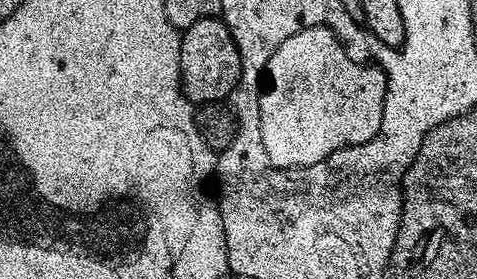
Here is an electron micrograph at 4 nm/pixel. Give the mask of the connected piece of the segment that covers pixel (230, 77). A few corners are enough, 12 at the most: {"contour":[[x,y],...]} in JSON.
{"contour":[[220,16],[180,37],[180,87],[193,105],[229,99],[239,50]]}

